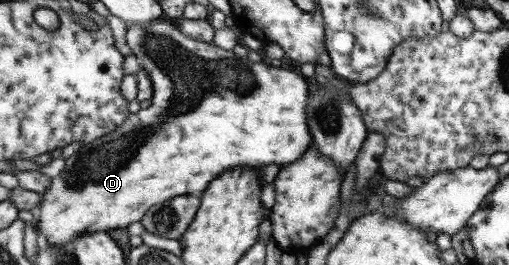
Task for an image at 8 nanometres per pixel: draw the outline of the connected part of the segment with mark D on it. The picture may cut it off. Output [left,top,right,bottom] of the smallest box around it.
[36,16,316,246]

